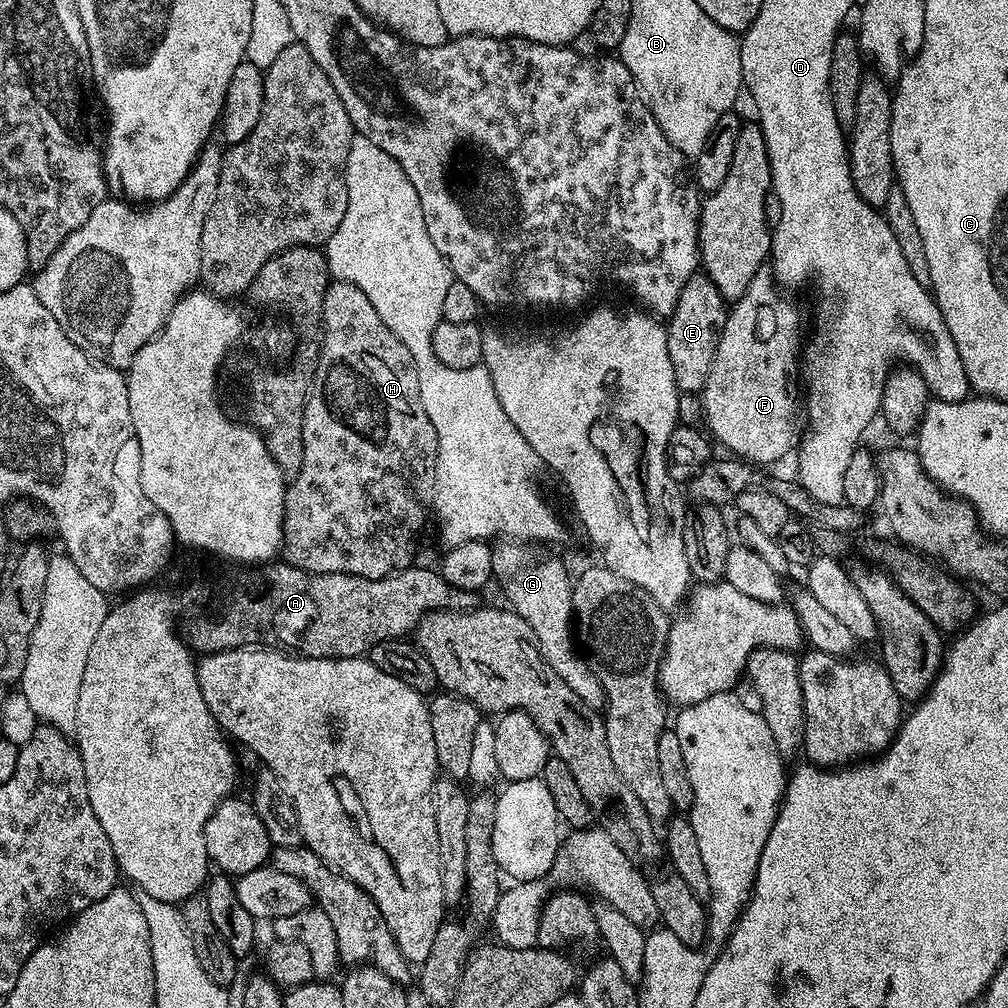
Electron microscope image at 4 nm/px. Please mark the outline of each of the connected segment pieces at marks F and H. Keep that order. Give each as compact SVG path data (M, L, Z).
M765 266L760 268L758 274L754 274L754 278L750 278L750 286L746 286L746 294L742 294L742 298L738 298L734 301L728 309L728 317L720 331L718 346L714 350L714 362L710 366L710 378L706 378L706 386L702 393L702 420L703 423L708 423L709 429L707 428L707 431L710 433L711 439L715 441L719 447L721 444L721 446L725 448L725 453L747 461L753 466L772 464L775 460L782 459L783 456L790 455L789 457L791 457L798 444L798 432L796 436L796 388L792 385L792 379L794 379L795 376L797 379L798 365L802 360L802 343L800 344L800 308L794 301L787 300L783 294L785 295L777 285L771 267Z
M336 280L329 283L324 305L322 306L322 314L324 318L322 321L322 335L319 339L320 353L317 358L316 375L312 380L311 391L308 393L308 398L304 404L304 417L302 418L302 470L298 470L298 474L291 477L290 483L284 490L284 542L282 552L286 557L287 563L307 572L341 572L342 574L354 574L362 578L377 580L383 576L390 576L394 572L401 572L403 568L409 567L413 563L412 555L416 552L416 535L423 530L428 516L430 520L430 509L433 507L432 496L436 493L438 438L434 434L434 422L430 422L430 418L422 406L422 398L418 390L418 370L414 366L414 358L410 354L410 350L406 350L406 346L402 346L402 342L398 342L398 338L394 338L394 334L386 326L386 322L382 322L382 318L378 318L378 310L374 310L374 306L370 306L370 300L366 298L366 294L362 294L362 290L358 290L358 286L354 286L345 280Z

